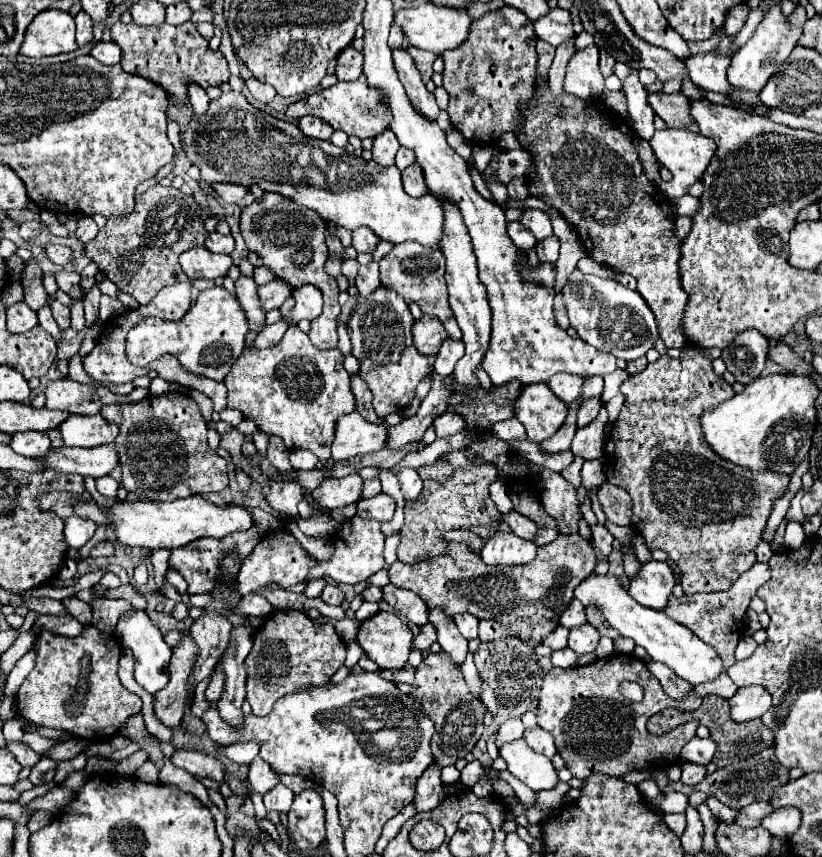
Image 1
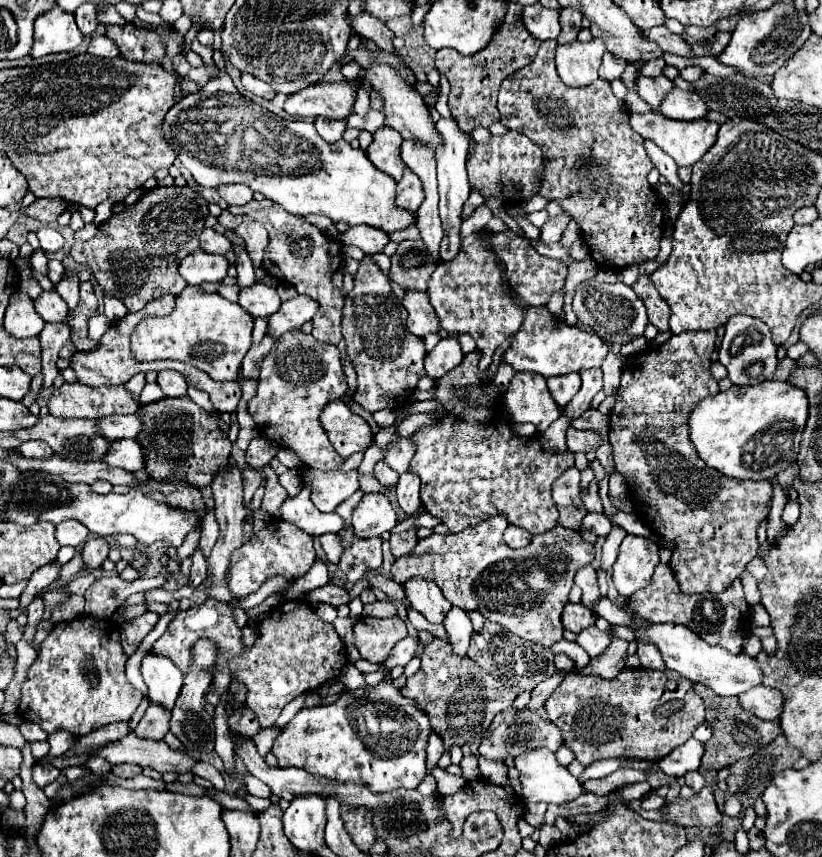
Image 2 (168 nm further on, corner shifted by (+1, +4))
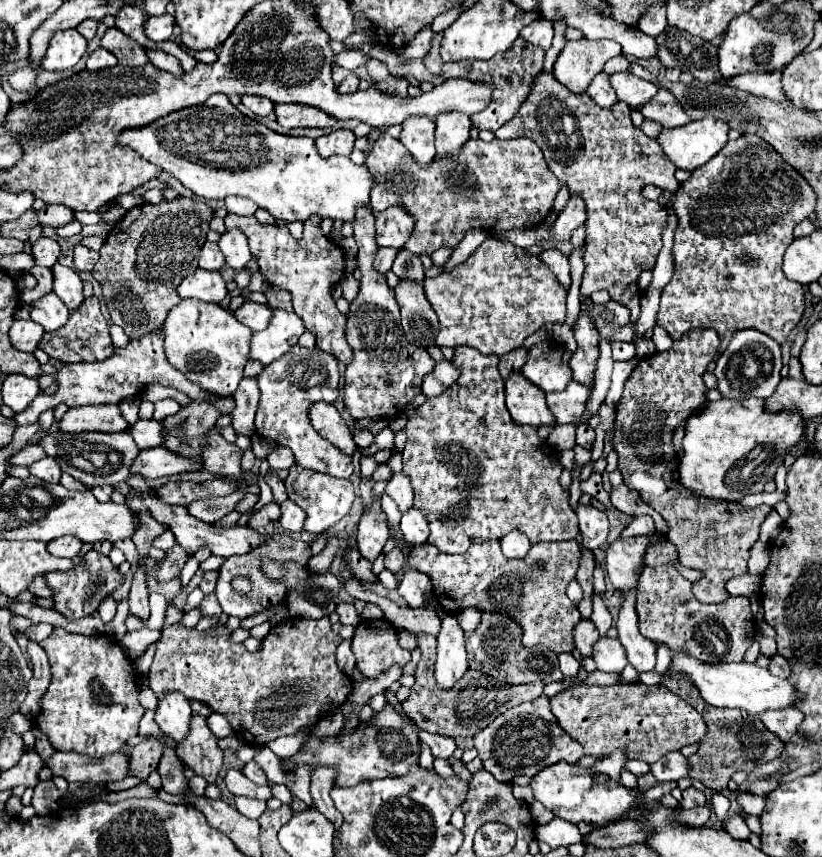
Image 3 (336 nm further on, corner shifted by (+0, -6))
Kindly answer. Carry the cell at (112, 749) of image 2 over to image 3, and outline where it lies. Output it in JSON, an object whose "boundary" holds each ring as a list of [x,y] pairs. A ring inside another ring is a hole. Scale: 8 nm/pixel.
{"boundary":[[[55,751],[45,767],[51,769],[53,775],[67,779],[69,783],[111,783],[127,777],[127,761],[129,757],[117,751],[115,755],[107,755],[107,759],[83,759],[81,755],[67,755]]]}

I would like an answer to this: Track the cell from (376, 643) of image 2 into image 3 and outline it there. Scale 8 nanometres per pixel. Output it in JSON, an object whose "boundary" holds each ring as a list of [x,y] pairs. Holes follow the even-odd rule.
{"boundary":[[[363,619],[353,635],[353,653],[357,671],[367,679],[381,675],[391,665],[405,667],[411,661],[411,653],[397,643],[397,631],[387,619]]]}

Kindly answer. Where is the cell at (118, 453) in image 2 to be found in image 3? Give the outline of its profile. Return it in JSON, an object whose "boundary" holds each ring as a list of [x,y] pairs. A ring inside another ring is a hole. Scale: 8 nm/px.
{"boundary":[[[163,447],[141,451],[137,455],[135,463],[131,465],[131,473],[139,473],[145,479],[157,479],[157,477],[177,475],[177,473],[199,471],[199,469],[203,469],[201,459],[181,457],[181,455],[171,453],[169,449],[163,449]]]}

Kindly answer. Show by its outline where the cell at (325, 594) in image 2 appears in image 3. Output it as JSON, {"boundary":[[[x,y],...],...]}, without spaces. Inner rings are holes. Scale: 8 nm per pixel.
{"boundary":[[[339,603],[339,607],[337,607],[337,613],[339,613],[339,617],[341,617],[341,625],[359,625],[359,621],[361,621],[361,615],[355,611],[355,607],[353,607],[353,603]]]}

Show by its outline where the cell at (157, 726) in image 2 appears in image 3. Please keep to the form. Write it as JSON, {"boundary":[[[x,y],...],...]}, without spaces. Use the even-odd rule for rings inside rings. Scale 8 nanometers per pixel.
{"boundary":[[[145,739],[131,751],[129,761],[129,775],[147,779],[151,771],[159,765],[159,755],[163,755],[163,745],[157,739]]]}

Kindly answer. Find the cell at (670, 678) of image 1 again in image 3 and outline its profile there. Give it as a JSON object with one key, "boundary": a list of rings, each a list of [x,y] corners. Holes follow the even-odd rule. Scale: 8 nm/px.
{"boundary":[[[631,589],[627,593],[619,593],[621,595],[621,609],[619,609],[619,619],[617,619],[615,627],[619,631],[619,641],[627,651],[629,663],[637,671],[653,671],[657,647],[649,639],[645,639],[637,629],[635,591],[637,589]]]}

